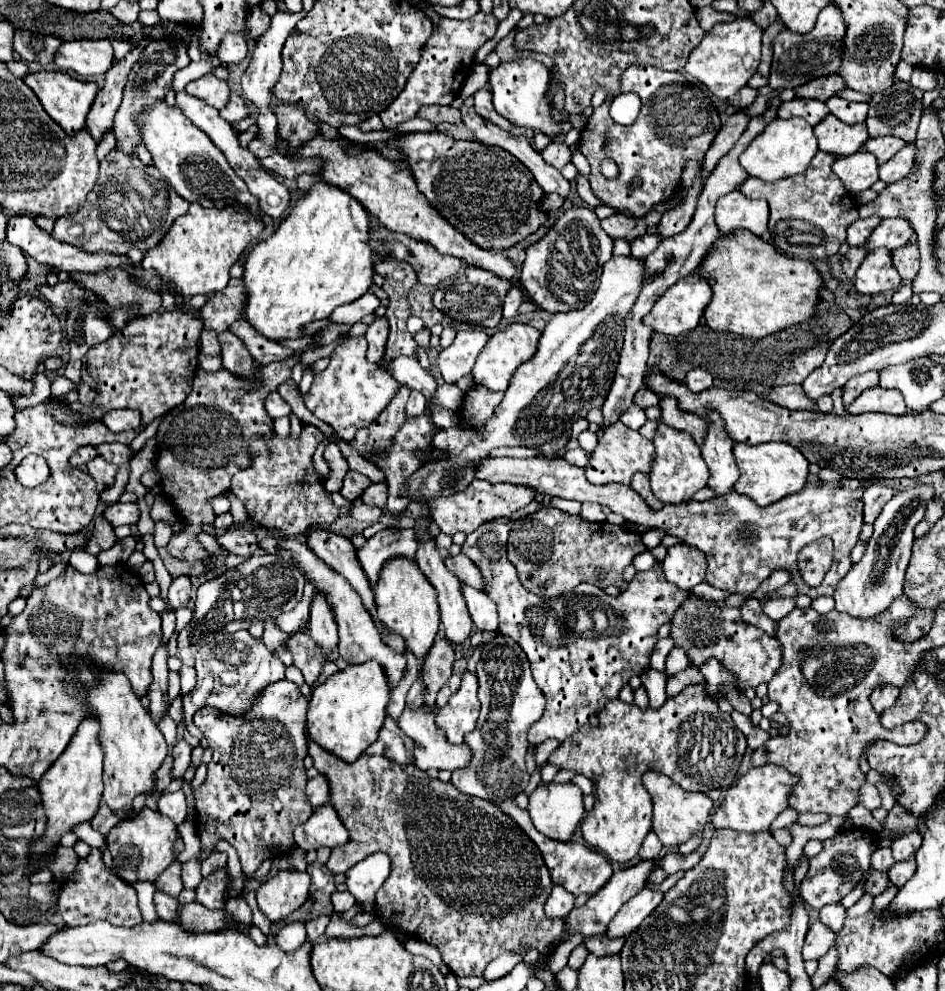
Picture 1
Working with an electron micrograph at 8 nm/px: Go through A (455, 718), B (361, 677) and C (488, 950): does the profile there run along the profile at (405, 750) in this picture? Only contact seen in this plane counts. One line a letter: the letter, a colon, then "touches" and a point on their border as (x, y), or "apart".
A: apart
B: touches (377, 734)
C: touches (388, 758)

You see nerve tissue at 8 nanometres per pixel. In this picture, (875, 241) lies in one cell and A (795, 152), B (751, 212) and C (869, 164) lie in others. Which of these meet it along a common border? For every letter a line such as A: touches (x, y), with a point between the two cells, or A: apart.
A: apart
B: apart
C: apart

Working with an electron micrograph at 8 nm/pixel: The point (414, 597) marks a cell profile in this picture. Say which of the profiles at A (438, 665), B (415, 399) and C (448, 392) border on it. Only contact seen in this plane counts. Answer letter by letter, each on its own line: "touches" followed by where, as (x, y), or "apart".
A: touches (432, 644)
B: apart
C: apart

